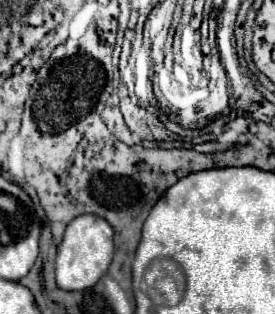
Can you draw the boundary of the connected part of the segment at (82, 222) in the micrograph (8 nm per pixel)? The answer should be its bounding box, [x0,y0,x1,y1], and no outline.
[55,215,113,291]

